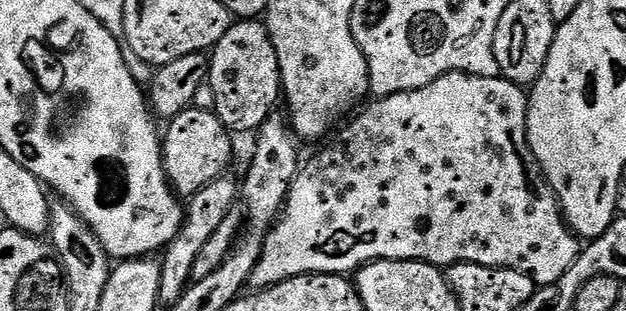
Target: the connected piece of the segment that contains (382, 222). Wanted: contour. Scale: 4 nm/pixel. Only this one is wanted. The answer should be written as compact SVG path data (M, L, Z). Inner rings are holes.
M448 72L445 76L441 76L435 82L422 88L383 96L372 102L374 104L370 108L362 107L328 141L330 144L314 160L309 160L306 164L304 161L303 167L294 176L289 186L289 199L286 200L279 219L264 237L261 257L249 279L249 284L254 289L269 288L273 284L291 279L292 276L353 274L375 260L422 260L438 266L478 264L492 268L514 268L527 274L538 286L559 282L559 278L563 278L563 274L571 270L571 266L577 260L577 255L581 253L582 245L573 229L565 223L557 195L553 193L553 188L545 179L545 173L542 172L529 145L527 138L529 97L522 85L512 84L511 81L501 76L483 78L482 76L468 76L465 72Z

